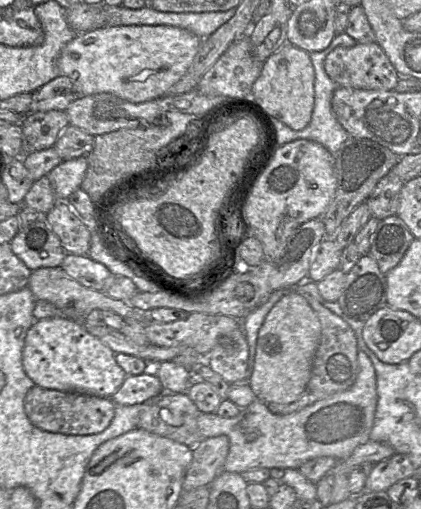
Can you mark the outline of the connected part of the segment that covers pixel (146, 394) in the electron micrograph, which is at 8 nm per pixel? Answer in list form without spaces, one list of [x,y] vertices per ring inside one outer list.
[[[152,369],[134,376],[126,376],[118,391],[110,398],[115,405],[142,404],[163,393],[163,387]]]

